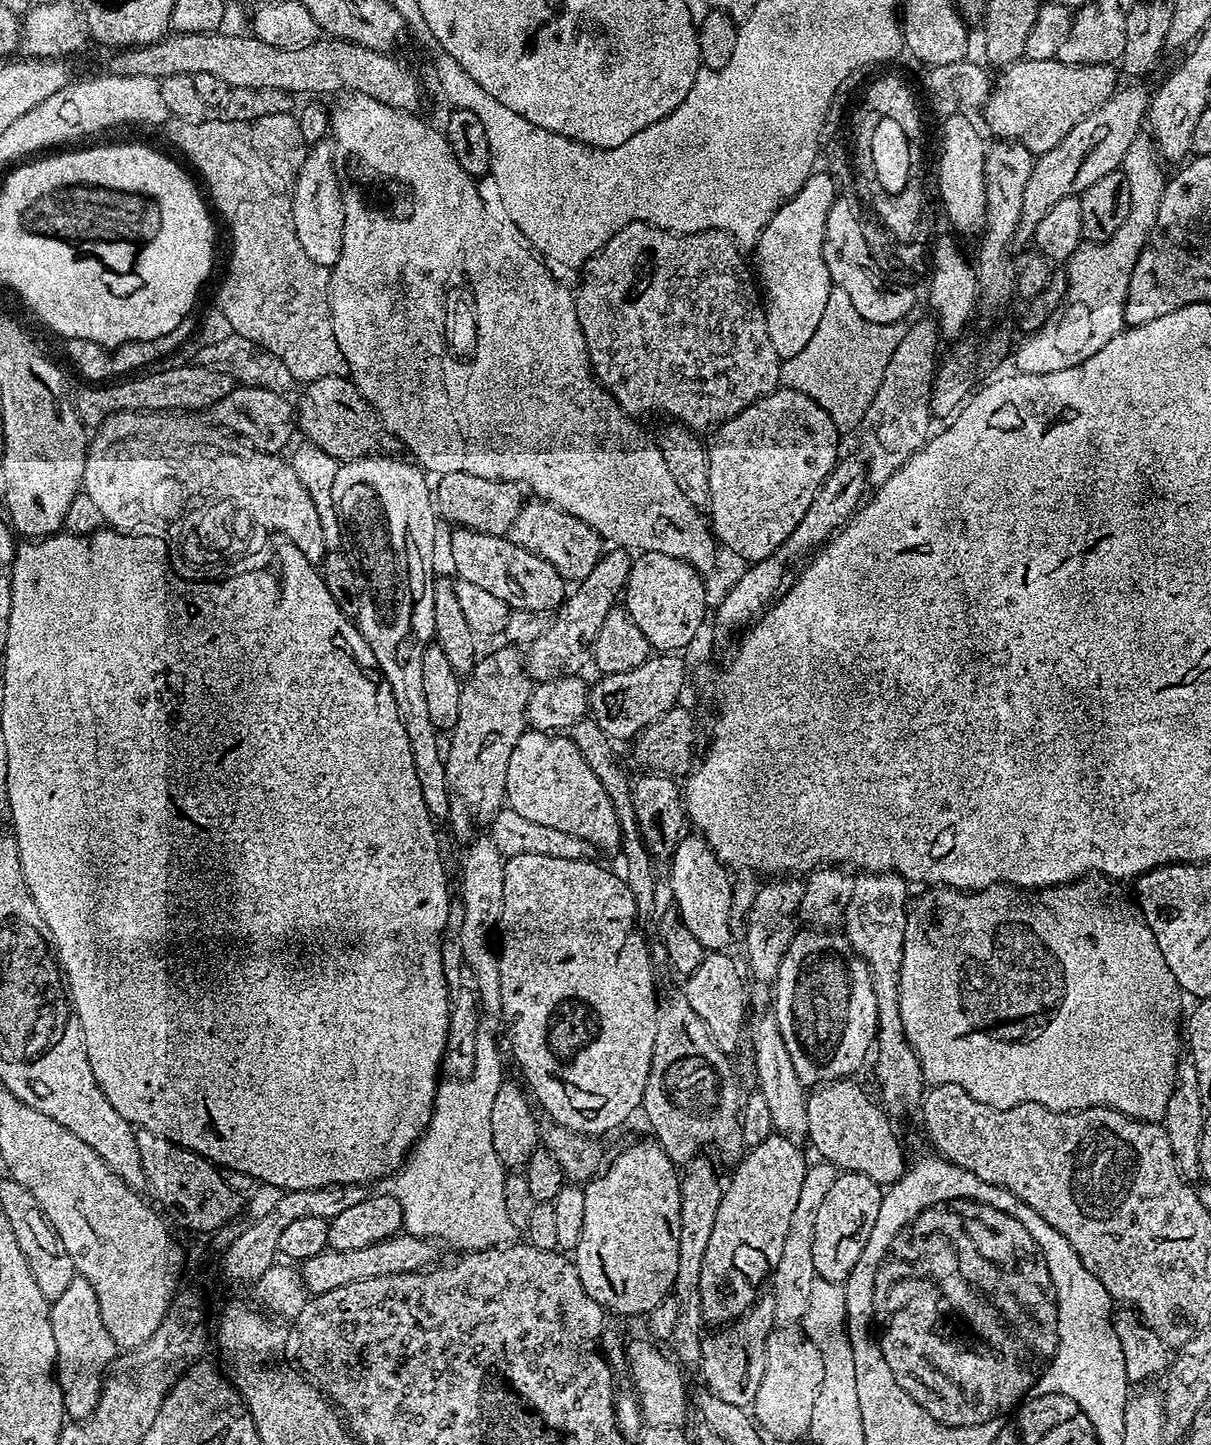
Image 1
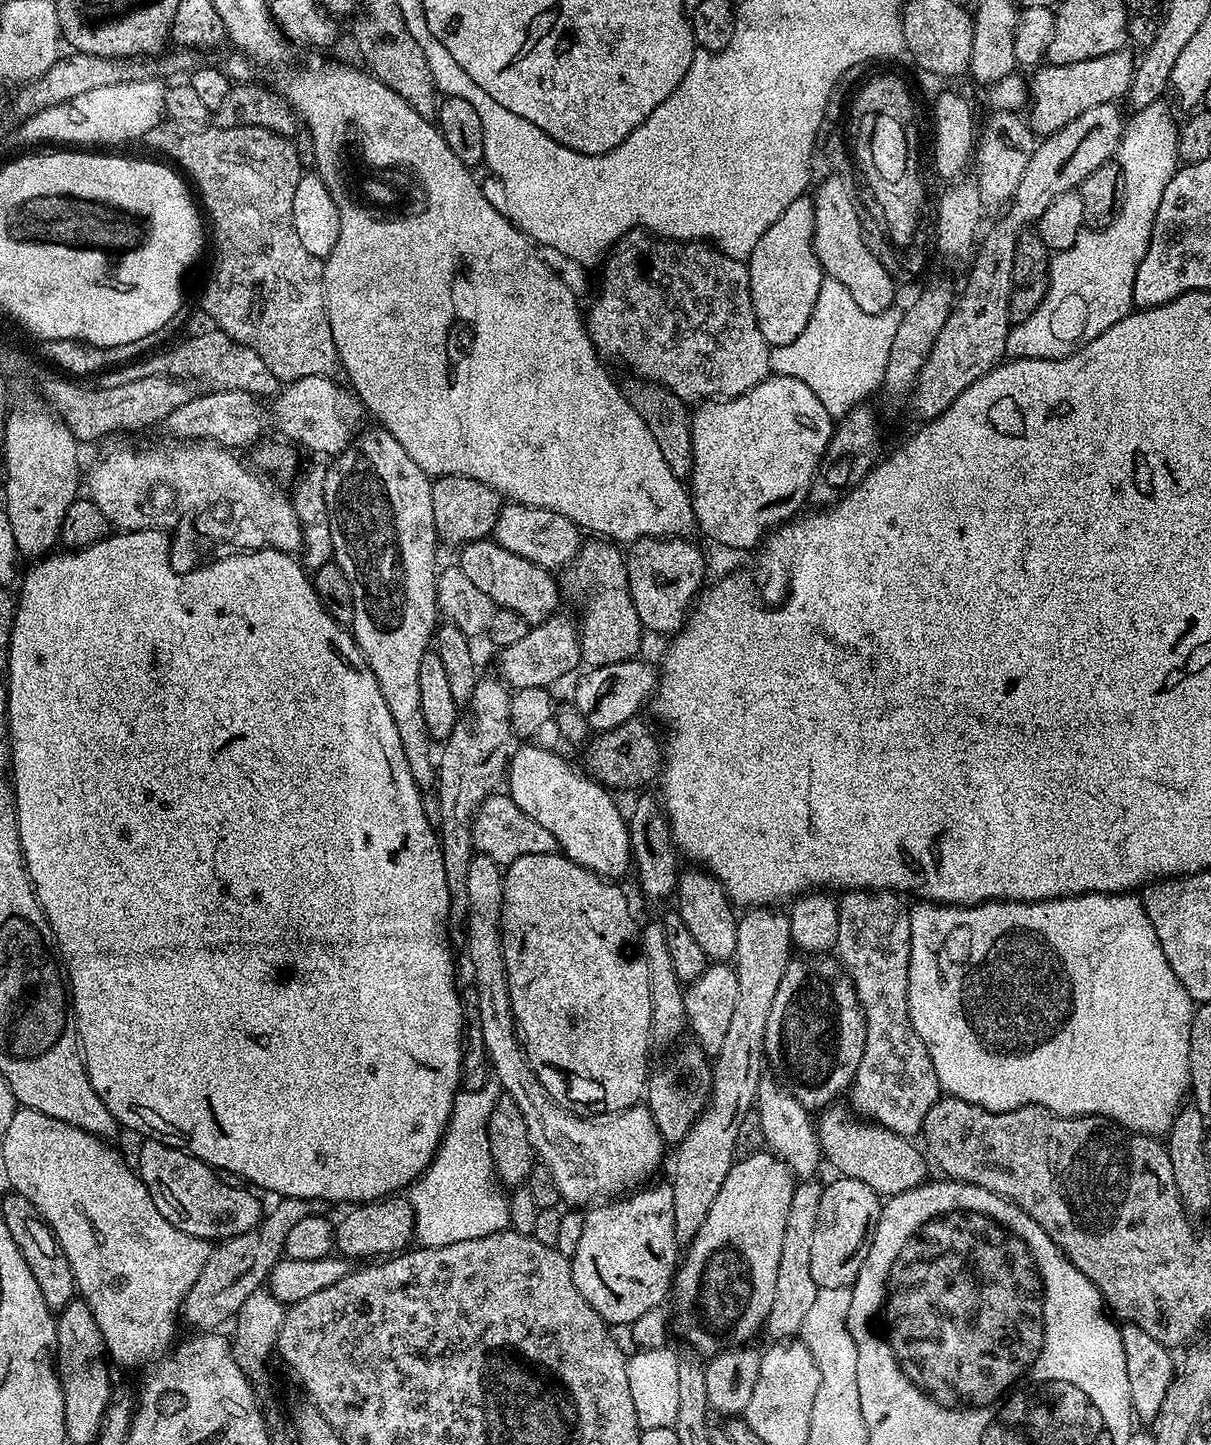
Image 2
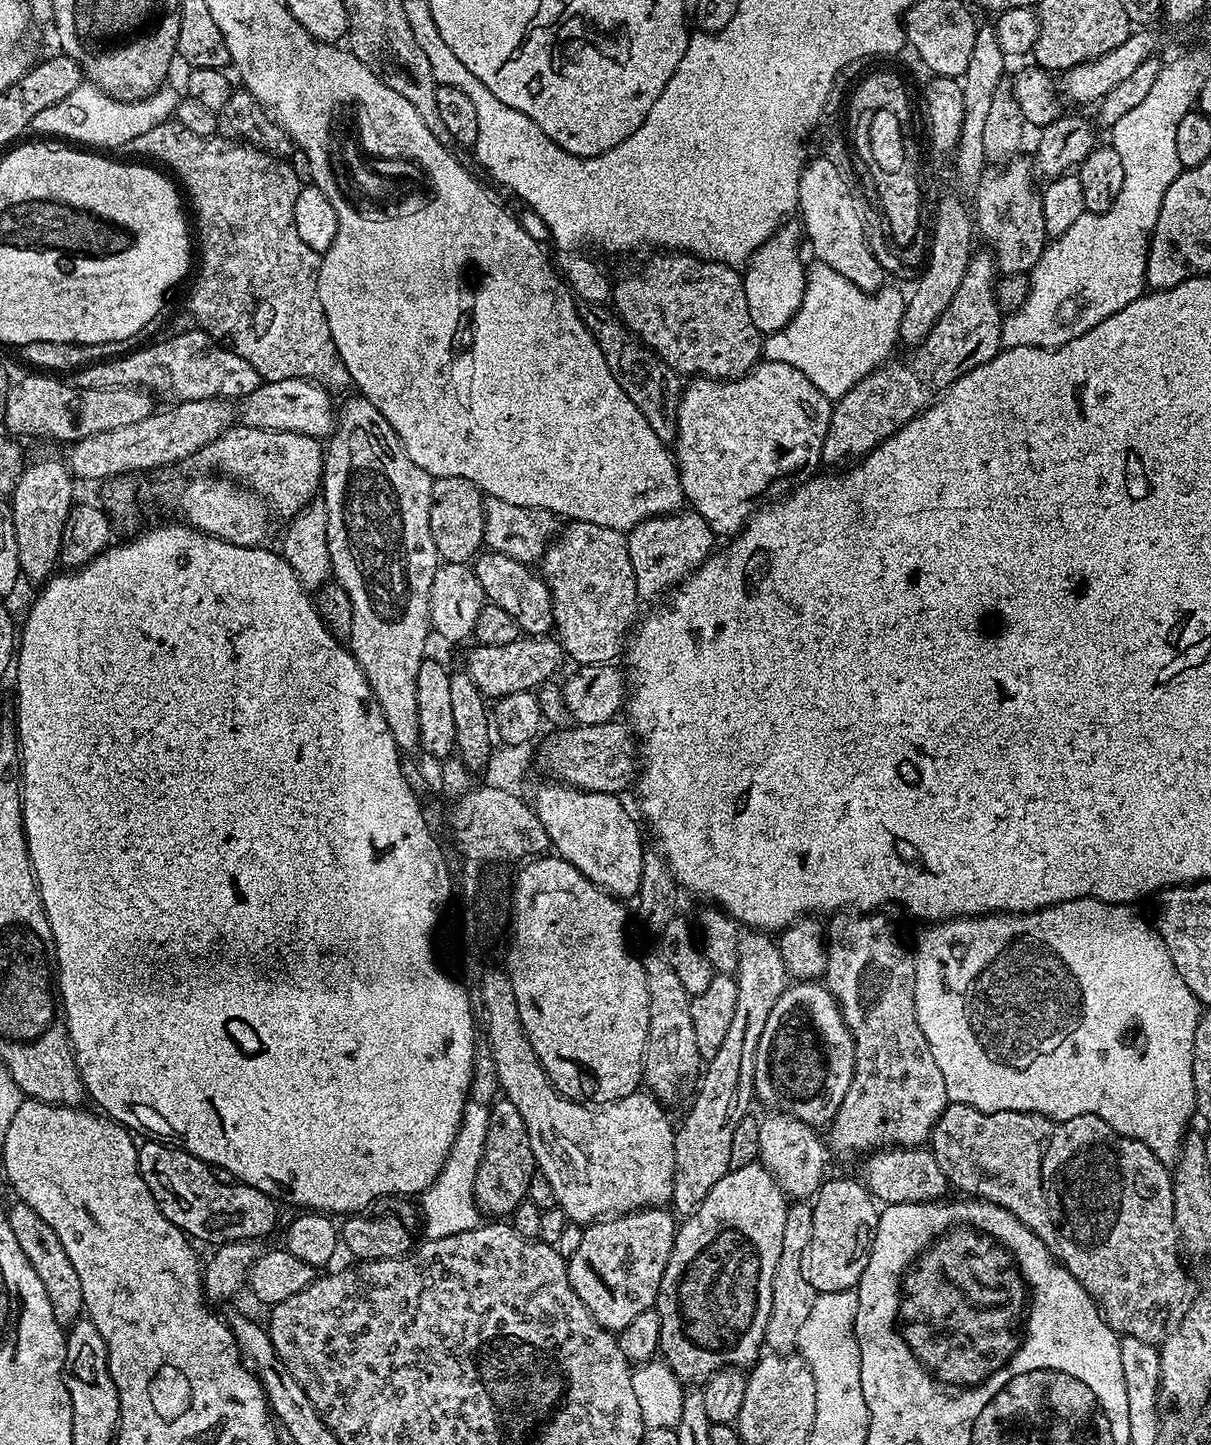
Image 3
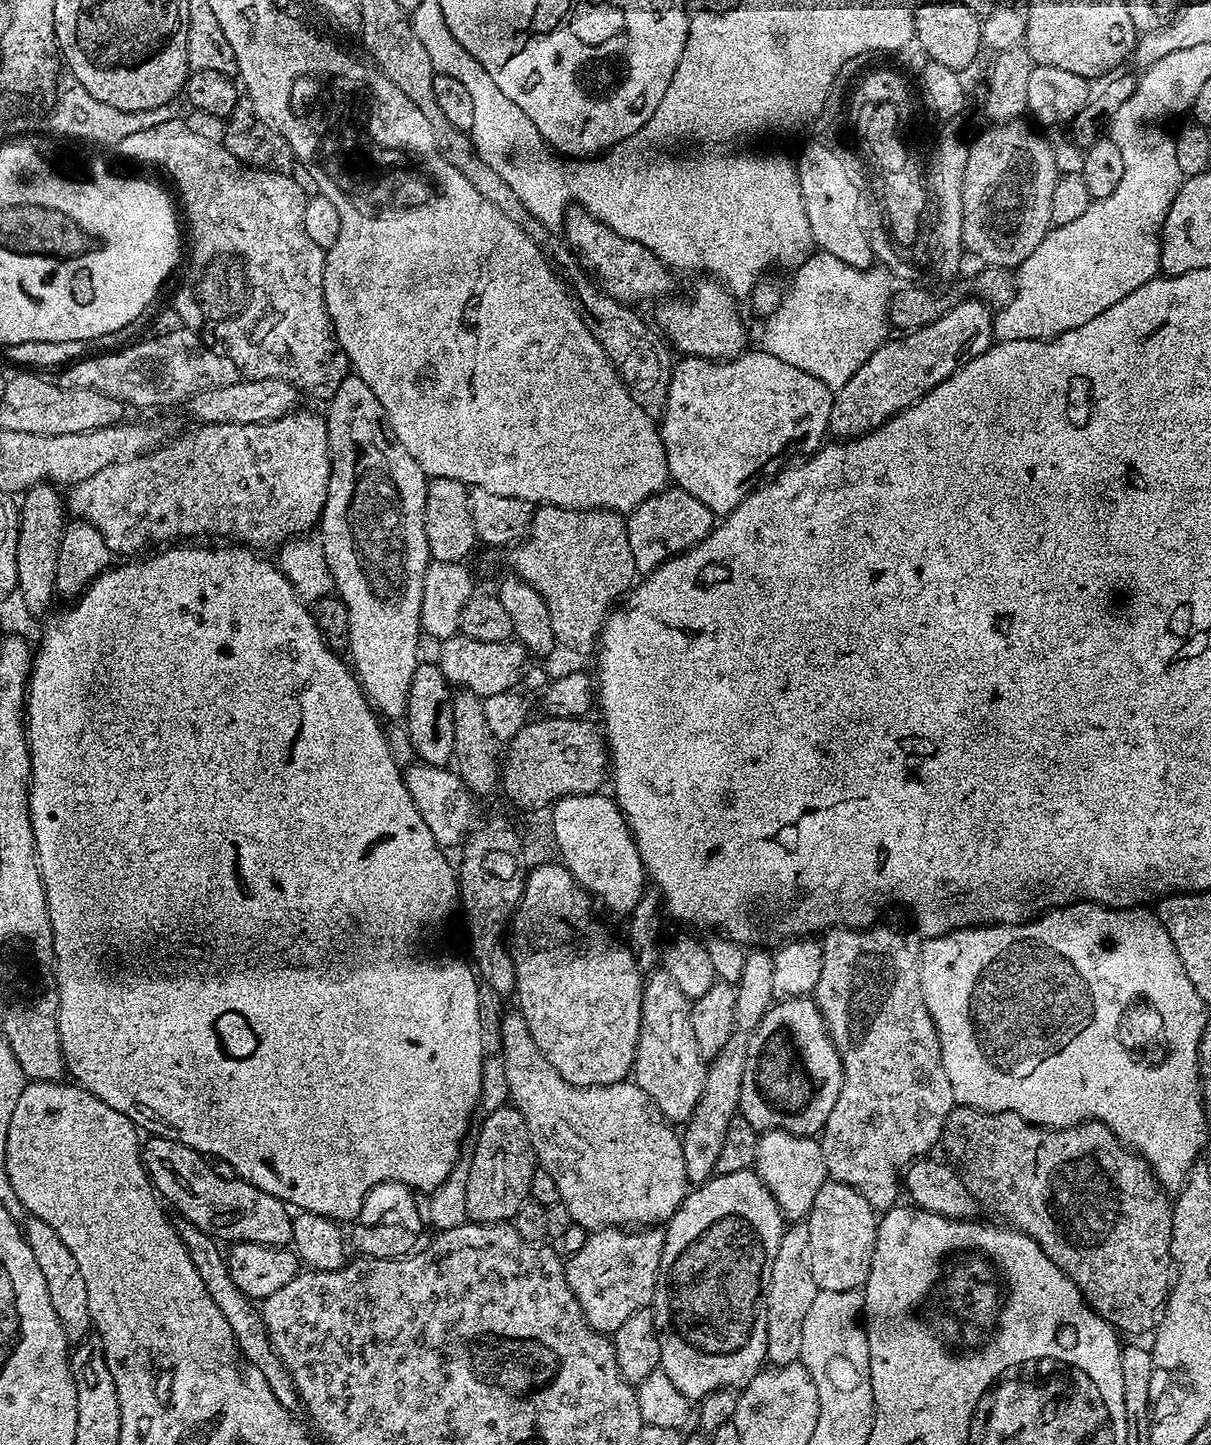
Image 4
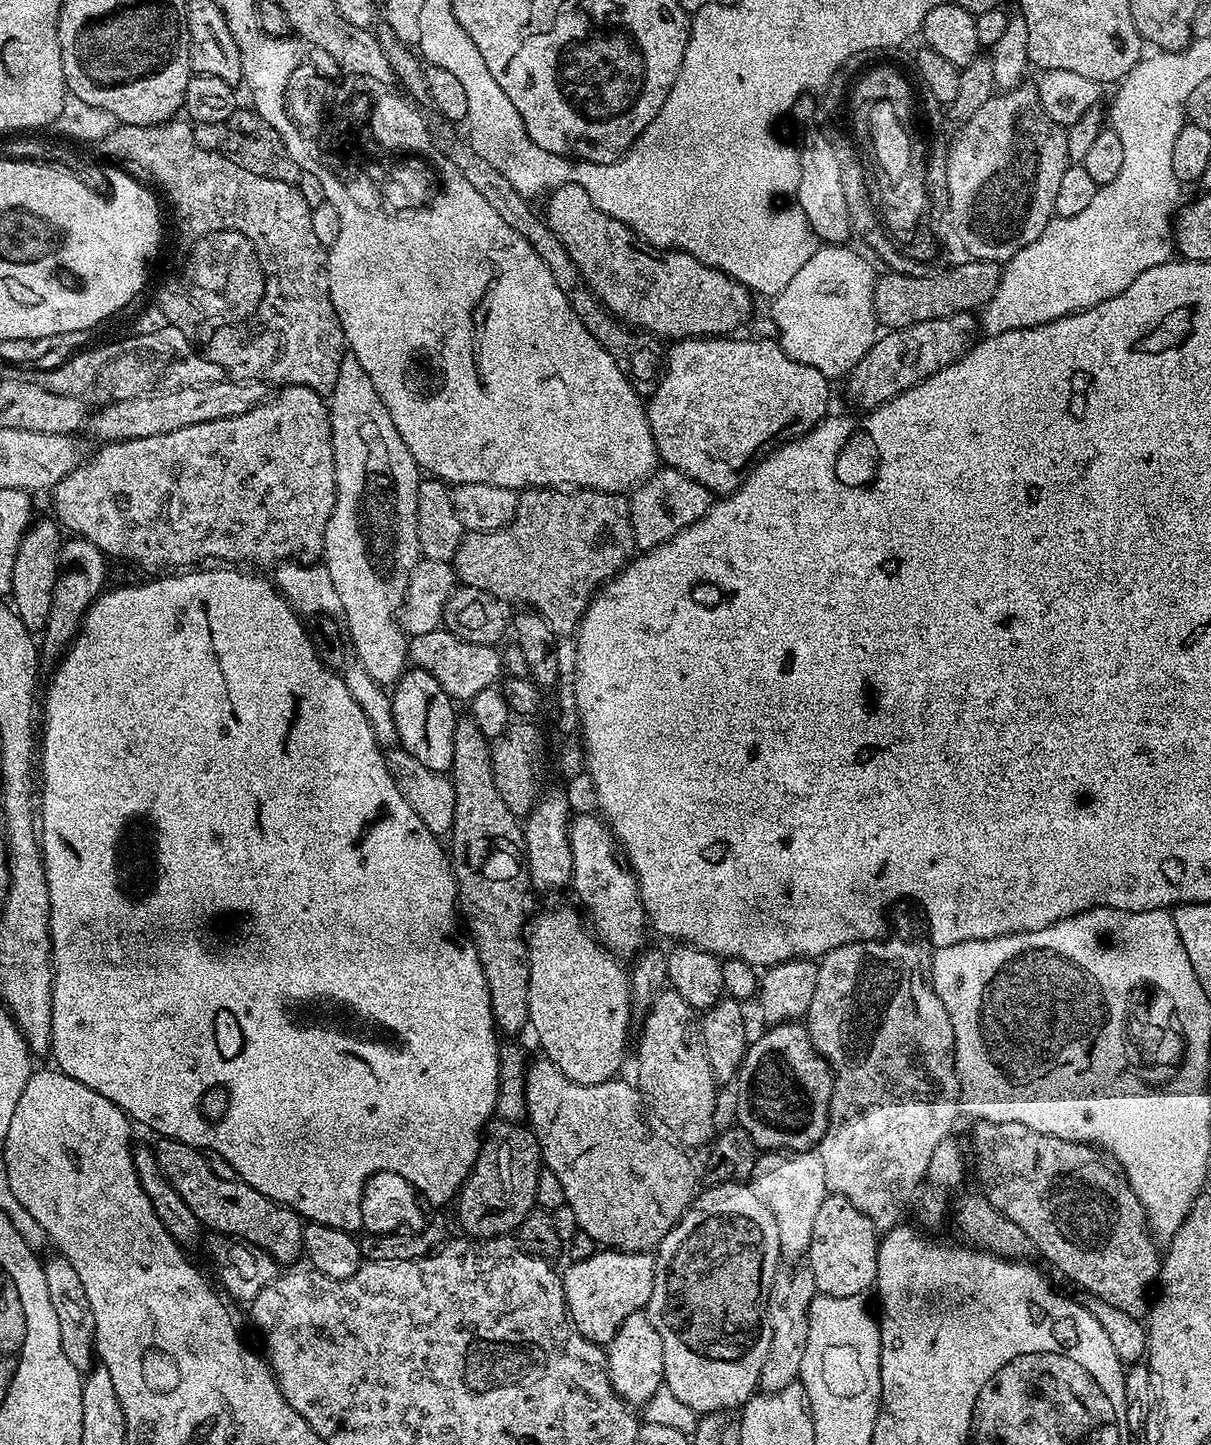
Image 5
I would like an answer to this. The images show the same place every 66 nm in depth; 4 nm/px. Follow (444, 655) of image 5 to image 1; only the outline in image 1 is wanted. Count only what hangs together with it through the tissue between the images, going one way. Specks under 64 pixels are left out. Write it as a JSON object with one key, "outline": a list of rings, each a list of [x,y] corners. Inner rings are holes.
{"outline":[[[613,547],[608,551],[601,555],[594,570],[590,570],[590,574],[586,574],[586,578],[575,585],[576,592],[572,590],[567,593],[563,604],[551,617],[553,620],[550,620],[545,627],[544,633],[534,638],[532,644],[527,645],[522,659],[524,671],[527,672],[529,680],[539,682],[580,676],[583,668],[589,667],[592,647],[598,638],[598,630],[602,628],[602,622],[605,621],[609,610],[617,605],[618,597],[628,582],[633,561],[633,557],[625,549]]]}

